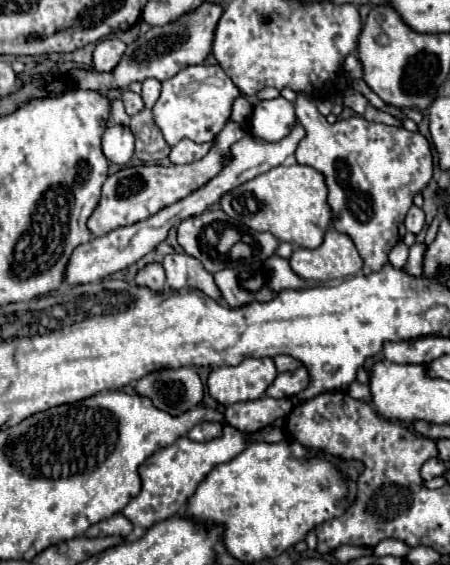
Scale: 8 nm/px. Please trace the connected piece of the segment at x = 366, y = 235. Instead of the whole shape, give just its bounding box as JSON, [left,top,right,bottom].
[295,93,433,273]

